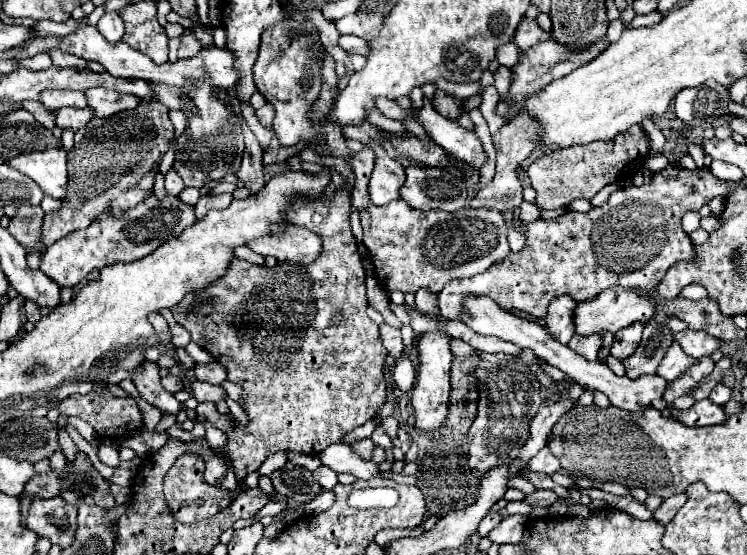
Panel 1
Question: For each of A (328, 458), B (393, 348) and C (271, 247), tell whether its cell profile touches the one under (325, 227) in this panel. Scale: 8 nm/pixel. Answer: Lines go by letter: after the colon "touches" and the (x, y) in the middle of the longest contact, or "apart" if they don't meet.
A: touches (330, 445)
B: touches (381, 340)
C: touches (320, 249)

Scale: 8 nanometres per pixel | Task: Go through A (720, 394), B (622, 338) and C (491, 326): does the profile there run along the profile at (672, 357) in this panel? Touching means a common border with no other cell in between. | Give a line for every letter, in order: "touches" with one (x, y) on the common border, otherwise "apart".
A: apart
B: apart
C: touches (662, 378)

